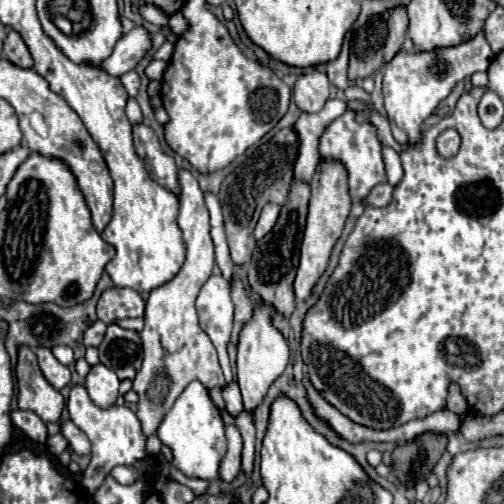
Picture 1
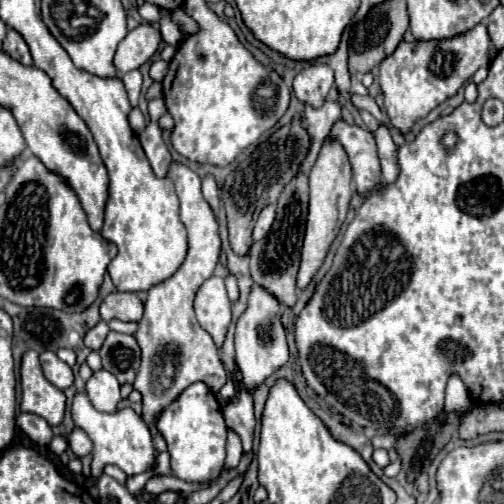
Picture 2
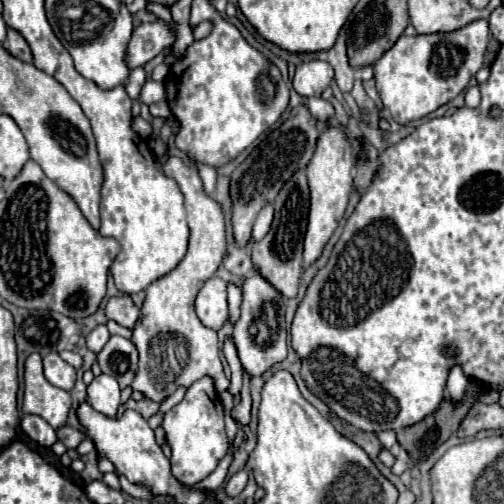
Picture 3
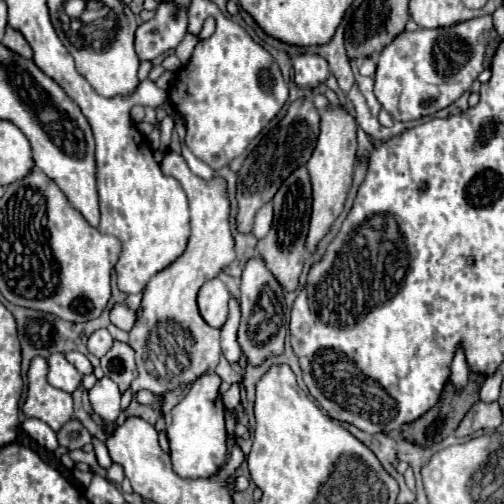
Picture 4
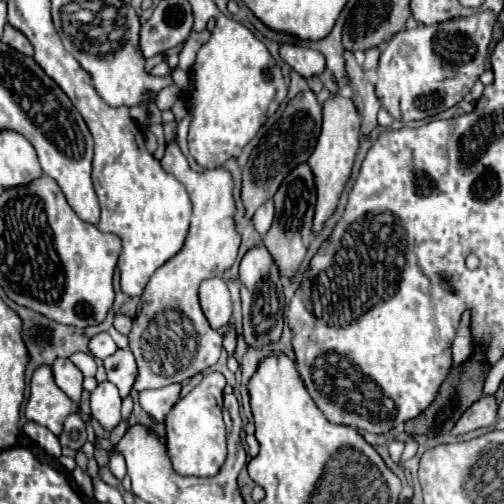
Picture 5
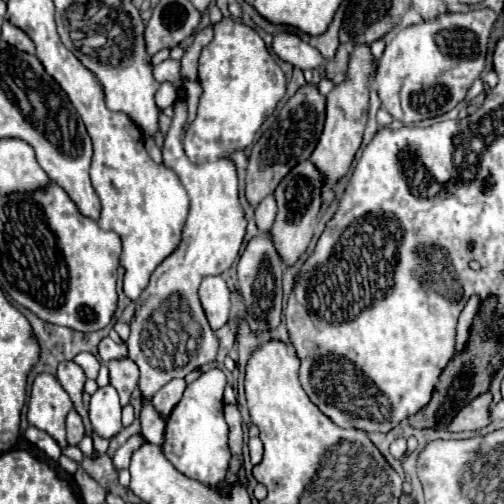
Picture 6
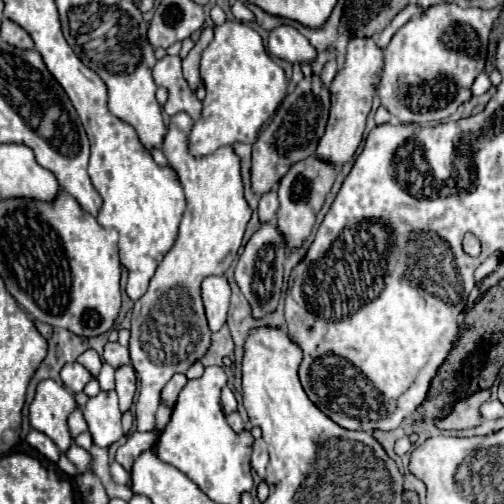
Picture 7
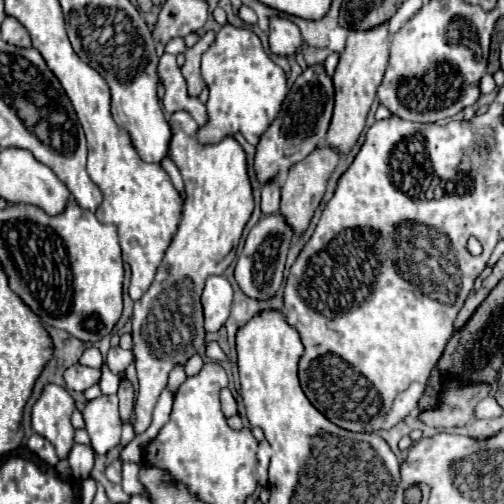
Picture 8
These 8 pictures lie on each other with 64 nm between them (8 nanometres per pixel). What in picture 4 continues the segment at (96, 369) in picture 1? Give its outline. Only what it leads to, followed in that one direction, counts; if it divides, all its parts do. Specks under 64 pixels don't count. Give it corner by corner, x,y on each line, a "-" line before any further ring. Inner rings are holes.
102,378
96,382
96,386
90,390
90,404
94,414
98,414
104,422
114,424
120,414
120,390
116,384
108,378

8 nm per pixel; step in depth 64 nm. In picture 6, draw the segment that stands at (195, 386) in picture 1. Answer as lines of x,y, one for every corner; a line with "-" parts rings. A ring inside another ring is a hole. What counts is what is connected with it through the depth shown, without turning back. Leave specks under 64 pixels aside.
218,368
206,370
198,380
186,386
182,400
176,404
166,422
162,452
184,476
210,486
222,496
228,496
230,484
226,482
226,474
230,468
232,452
228,448
228,424
224,420
224,386
226,376

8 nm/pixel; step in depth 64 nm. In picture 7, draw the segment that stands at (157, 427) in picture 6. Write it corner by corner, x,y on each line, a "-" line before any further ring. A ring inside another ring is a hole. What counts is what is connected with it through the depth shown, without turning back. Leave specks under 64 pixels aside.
186,112
172,116
162,152
176,170
186,194
186,212
174,246
160,262
148,292
136,300
132,310
130,358
140,378
140,398
136,402
136,430
154,431
156,410
166,382
176,372
186,372
210,348
210,330
200,300
200,282
212,274
224,274
242,244
250,206
244,198
240,156
232,146
222,146
214,154
194,158
188,150
188,134
194,120

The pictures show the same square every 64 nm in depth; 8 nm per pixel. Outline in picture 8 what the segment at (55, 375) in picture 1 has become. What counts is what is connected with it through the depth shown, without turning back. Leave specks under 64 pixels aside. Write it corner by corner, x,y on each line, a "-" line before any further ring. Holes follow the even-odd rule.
74,364
64,374
64,380
66,380
66,388
68,390
72,390
72,392
84,392
86,388
98,384
100,376
102,376
100,368
88,368
88,366
82,366
82,364

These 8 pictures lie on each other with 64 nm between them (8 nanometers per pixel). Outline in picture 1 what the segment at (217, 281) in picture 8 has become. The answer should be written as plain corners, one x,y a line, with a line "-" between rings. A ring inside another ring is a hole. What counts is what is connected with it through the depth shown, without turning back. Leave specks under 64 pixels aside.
210,276
206,284
202,286
198,298
196,298
196,310
200,318
202,330
210,336
212,344
218,350
218,360
224,370
226,386
234,380
234,374
230,370
228,360
228,340
232,332
232,298
230,298
230,286
222,276

